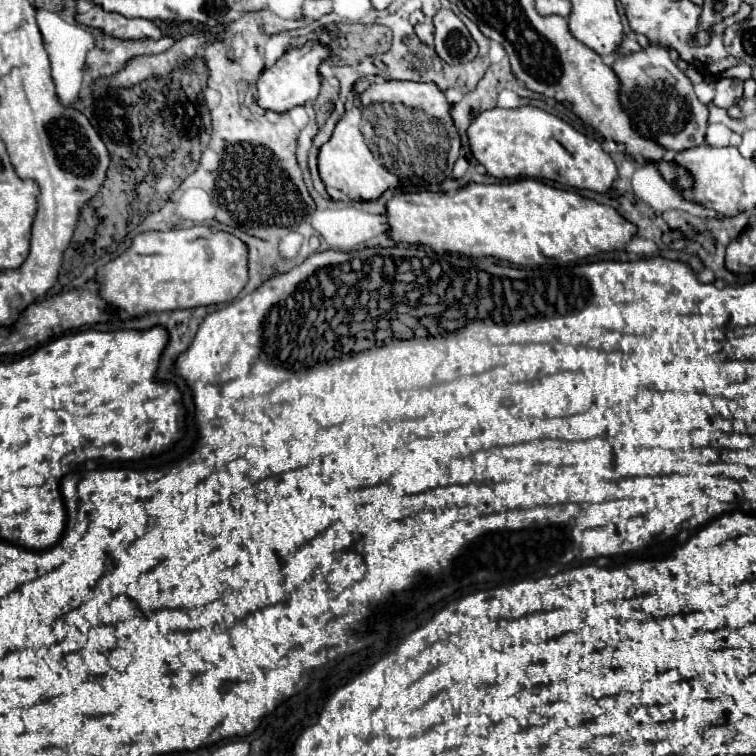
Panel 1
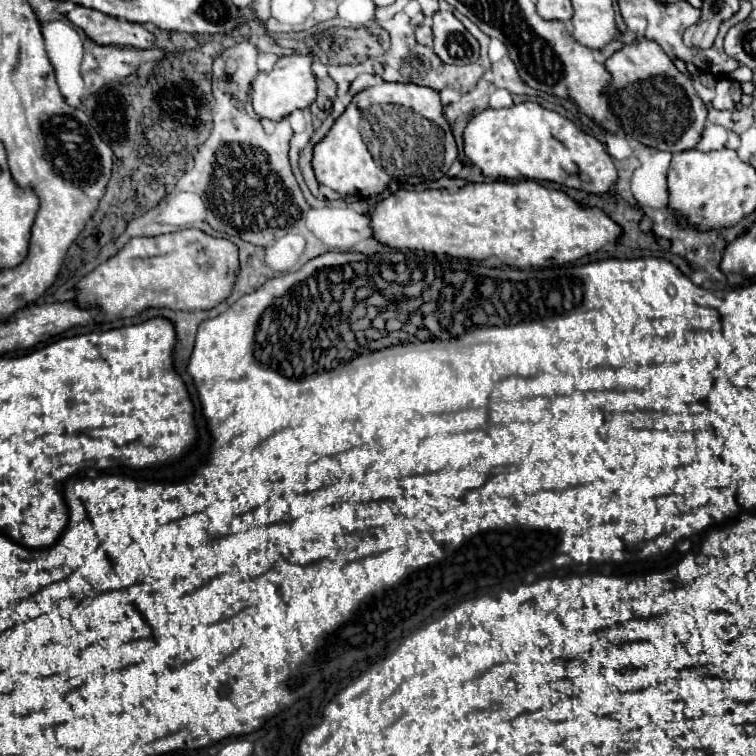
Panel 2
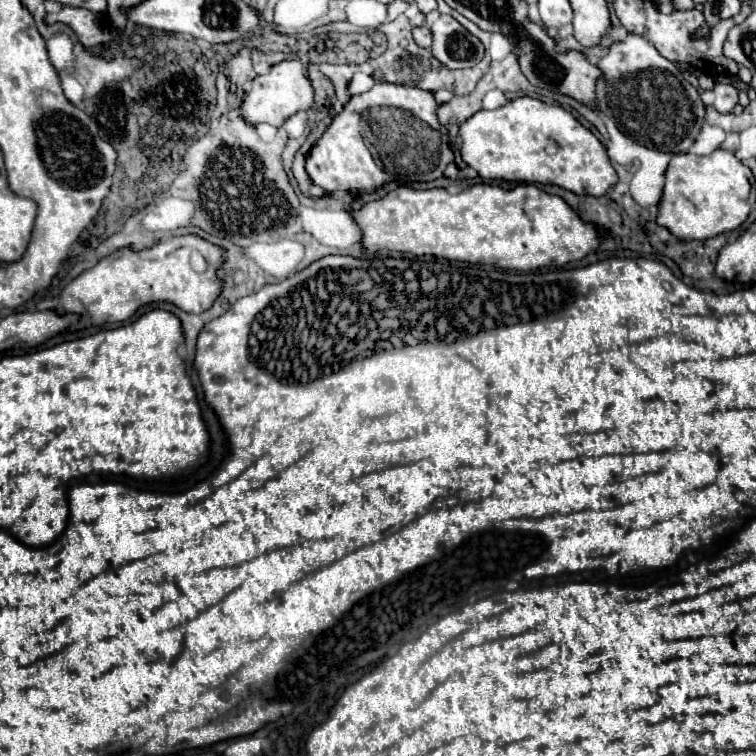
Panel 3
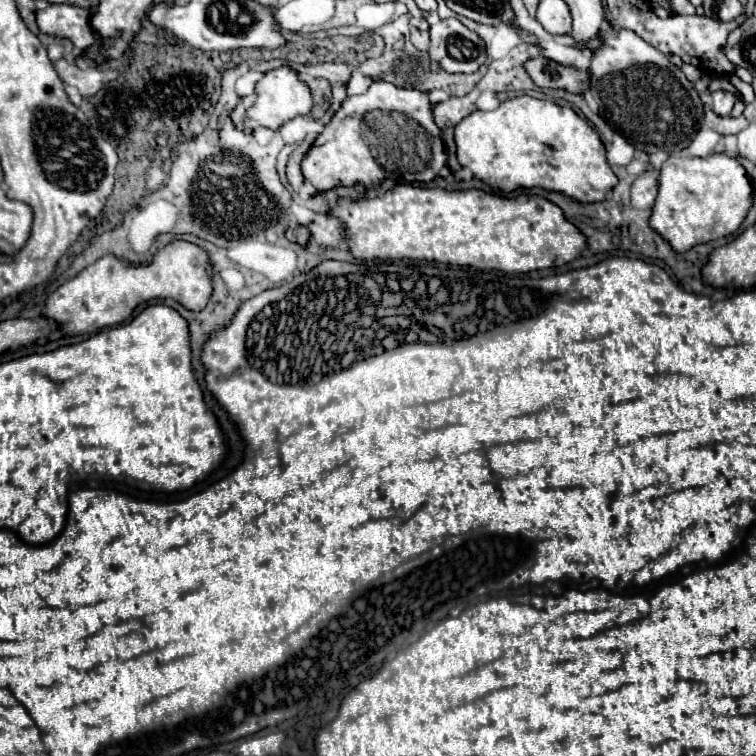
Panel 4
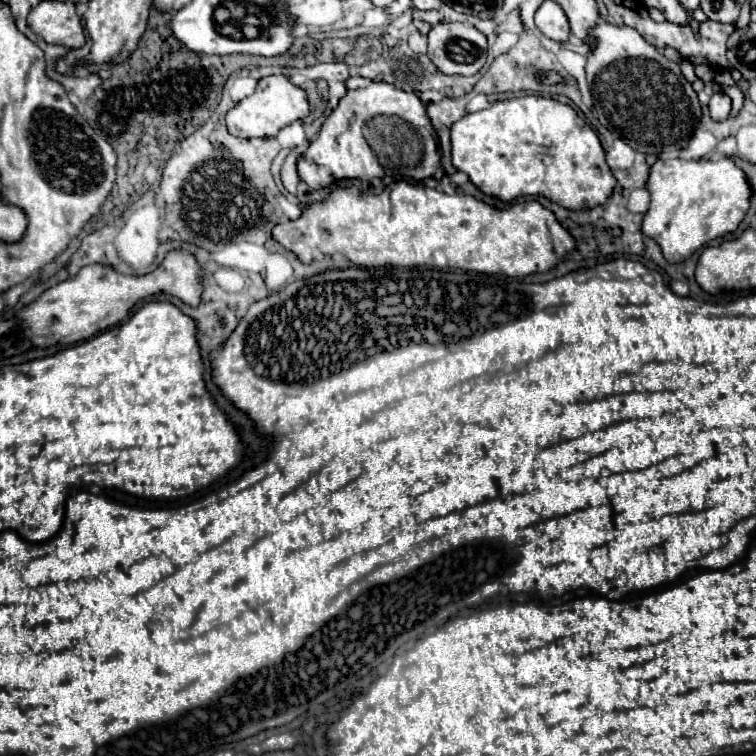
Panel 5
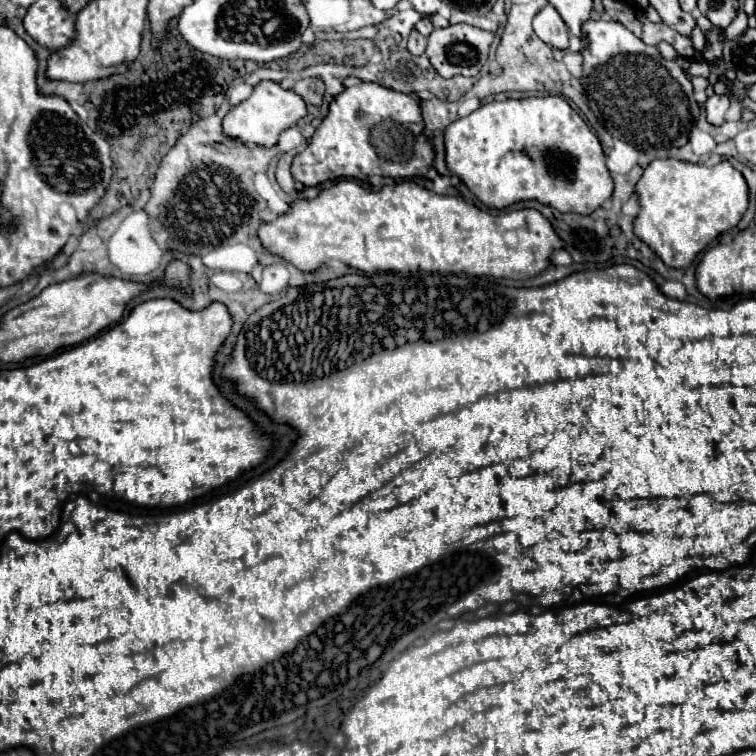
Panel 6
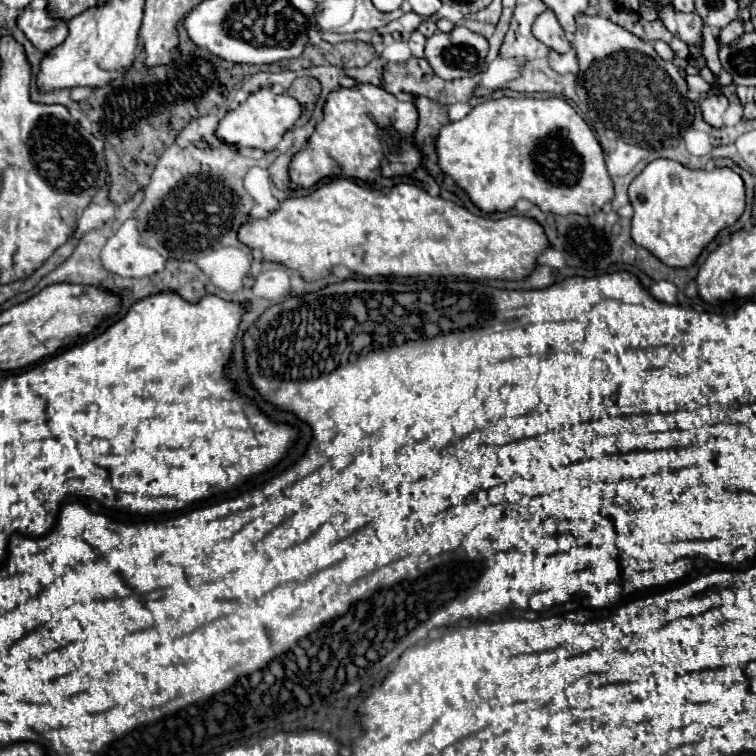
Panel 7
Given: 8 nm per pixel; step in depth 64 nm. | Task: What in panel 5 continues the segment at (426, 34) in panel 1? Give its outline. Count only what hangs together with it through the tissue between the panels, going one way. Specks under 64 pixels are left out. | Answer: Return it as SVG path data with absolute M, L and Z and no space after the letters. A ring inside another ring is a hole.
M414 26L410 28L410 38L408 38L408 44L410 44L410 48L412 48L414 52L418 52L418 54L426 54L428 40L426 40L426 36L424 36L424 34L420 34Z

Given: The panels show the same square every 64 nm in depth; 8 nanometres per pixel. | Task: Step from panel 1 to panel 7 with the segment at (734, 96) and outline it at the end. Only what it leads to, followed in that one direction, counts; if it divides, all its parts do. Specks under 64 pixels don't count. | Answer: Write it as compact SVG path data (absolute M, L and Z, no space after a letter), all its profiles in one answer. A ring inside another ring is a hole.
M714 92L708 94L708 96L704 98L704 102L700 104L700 108L702 108L704 120L706 120L710 126L716 126L716 128L724 126L722 114L724 114L724 110L728 108L728 98L726 98L724 94L714 94Z

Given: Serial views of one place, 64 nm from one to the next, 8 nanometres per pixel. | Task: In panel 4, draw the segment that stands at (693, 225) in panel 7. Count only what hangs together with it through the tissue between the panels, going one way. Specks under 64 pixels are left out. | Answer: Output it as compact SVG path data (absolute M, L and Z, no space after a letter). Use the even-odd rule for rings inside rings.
M728 154L704 158L670 156L660 170L658 198L650 216L650 226L670 242L676 252L724 238L740 228L752 206L752 182L744 166Z

